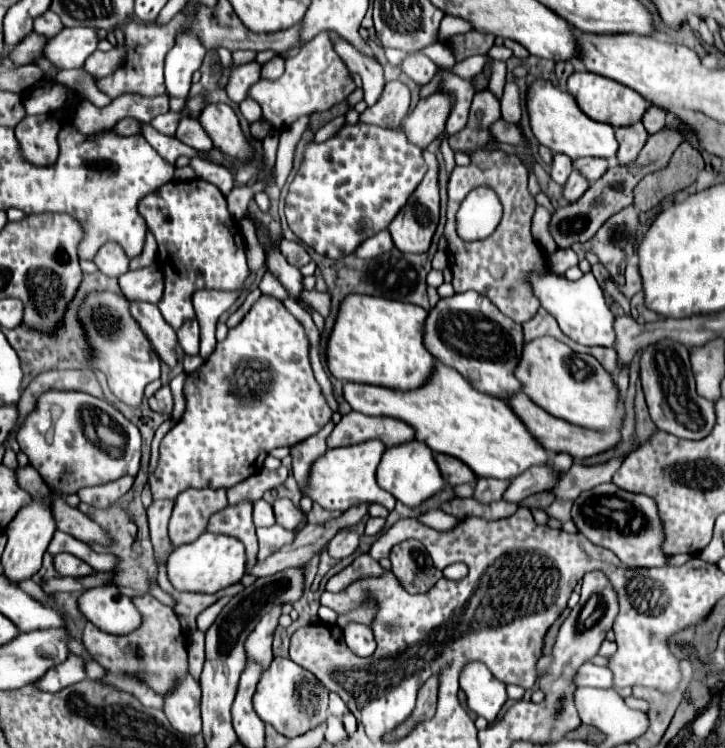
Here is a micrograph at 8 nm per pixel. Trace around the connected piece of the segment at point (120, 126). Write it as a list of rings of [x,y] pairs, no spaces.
[[[125,117],[113,127],[113,133],[117,133],[117,135],[135,135],[135,133],[139,133],[139,121],[131,119],[131,117]]]

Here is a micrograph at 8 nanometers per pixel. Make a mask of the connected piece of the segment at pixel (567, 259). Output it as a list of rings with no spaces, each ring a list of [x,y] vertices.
[[[567,247],[567,249],[557,249],[551,257],[549,257],[549,267],[553,273],[565,273],[569,267],[577,265],[577,253]]]

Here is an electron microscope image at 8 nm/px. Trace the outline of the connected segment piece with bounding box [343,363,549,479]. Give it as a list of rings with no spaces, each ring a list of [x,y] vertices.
[[[437,363],[437,371],[425,387],[417,391],[393,391],[387,387],[373,387],[361,383],[345,383],[343,395],[353,411],[365,415],[389,415],[411,423],[417,441],[427,443],[433,451],[461,459],[477,477],[515,479],[533,465],[549,461],[547,451],[529,433],[523,421],[497,397],[477,391],[459,371]]]

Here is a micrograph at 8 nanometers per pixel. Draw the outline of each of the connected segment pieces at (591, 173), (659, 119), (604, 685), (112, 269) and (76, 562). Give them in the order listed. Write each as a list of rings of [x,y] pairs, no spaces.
[[[577,159],[575,163],[573,163],[573,167],[575,167],[575,171],[579,171],[581,175],[585,175],[585,179],[589,181],[589,183],[593,183],[593,181],[597,181],[603,173],[605,173],[605,169],[607,169],[607,161],[605,159]]]
[[[649,107],[649,111],[645,111],[641,121],[643,121],[647,133],[653,135],[665,127],[665,111],[659,107]]]
[[[585,663],[577,677],[575,677],[577,687],[601,687],[601,689],[609,689],[613,687],[613,673],[607,667],[597,667],[593,663]]]
[[[113,241],[105,243],[93,261],[99,271],[109,277],[121,277],[125,271],[129,271],[129,257],[125,255],[125,249]]]
[[[59,553],[53,559],[55,569],[59,571],[59,575],[67,575],[67,577],[87,577],[93,573],[93,567],[87,565],[85,561],[69,555],[69,553]]]

